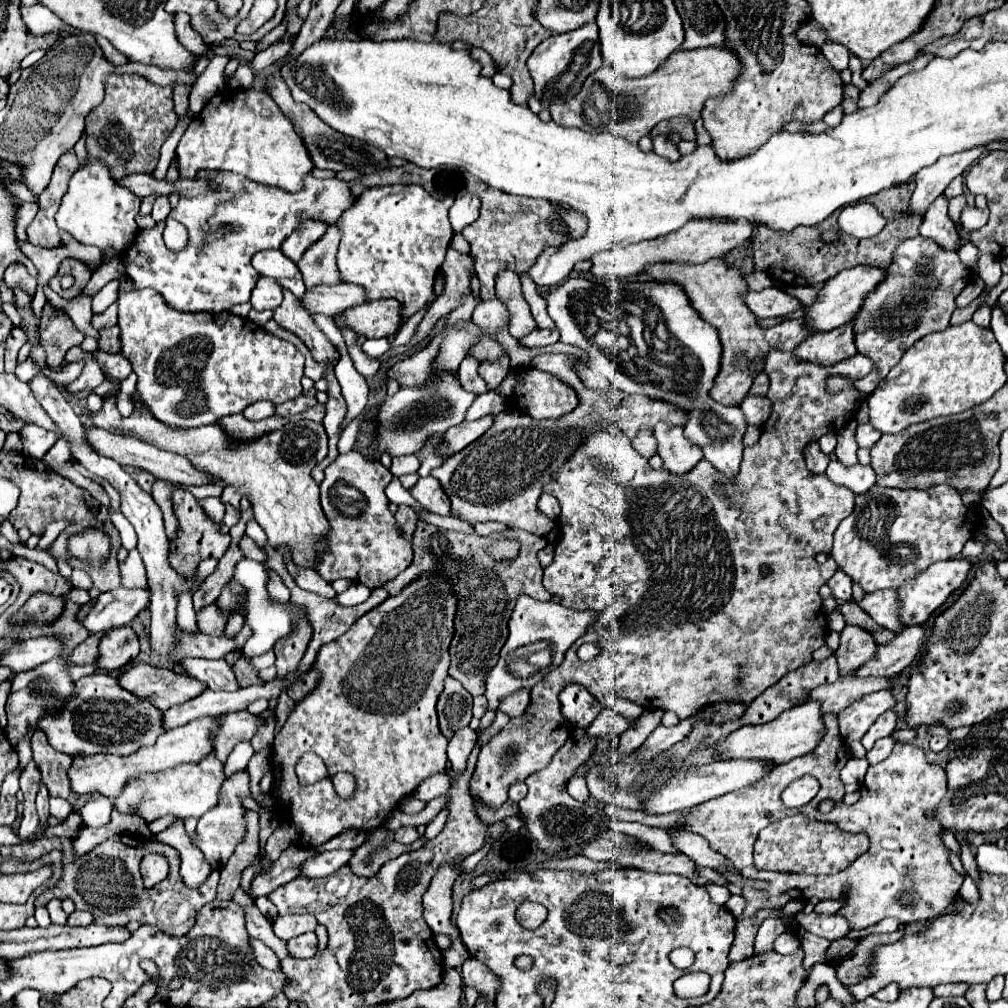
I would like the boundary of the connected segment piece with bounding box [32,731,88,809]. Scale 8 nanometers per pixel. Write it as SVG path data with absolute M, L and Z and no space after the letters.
M40 731L32 735L32 755L34 755L34 761L40 765L42 781L48 787L50 797L62 797L70 801L76 809L88 801L86 797L72 797L72 791L68 789L66 773L68 773L68 765L72 763L72 757L52 749L48 745L48 739Z

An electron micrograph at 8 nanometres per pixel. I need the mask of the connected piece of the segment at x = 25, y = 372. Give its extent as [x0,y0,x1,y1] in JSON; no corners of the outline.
[16,357,50,383]

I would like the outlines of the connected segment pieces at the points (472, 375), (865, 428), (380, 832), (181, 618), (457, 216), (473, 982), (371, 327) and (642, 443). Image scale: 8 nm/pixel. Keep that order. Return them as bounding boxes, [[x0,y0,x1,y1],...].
[[458,357,488,393],[856,422,882,449],[350,827,426,879],[176,593,198,631],[450,195,480,233],[462,957,500,1001],[334,301,402,339],[632,427,656,459]]

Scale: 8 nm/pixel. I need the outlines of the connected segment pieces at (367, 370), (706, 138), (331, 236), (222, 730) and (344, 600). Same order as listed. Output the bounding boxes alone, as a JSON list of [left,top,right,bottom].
[[342,333,380,379],[694,116,712,145],[298,225,340,289],[210,711,262,763],[336,583,368,605]]

